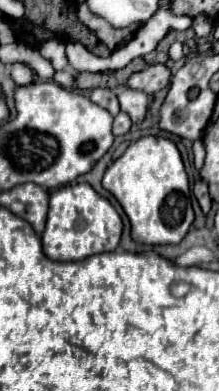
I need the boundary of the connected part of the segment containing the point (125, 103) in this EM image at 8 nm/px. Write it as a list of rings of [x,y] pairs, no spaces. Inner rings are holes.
[[[123,87],[123,89],[119,89],[117,97],[119,97],[121,109],[133,119],[133,123],[141,123],[147,117],[147,111],[151,105],[151,99],[147,93],[135,91],[131,87]]]

